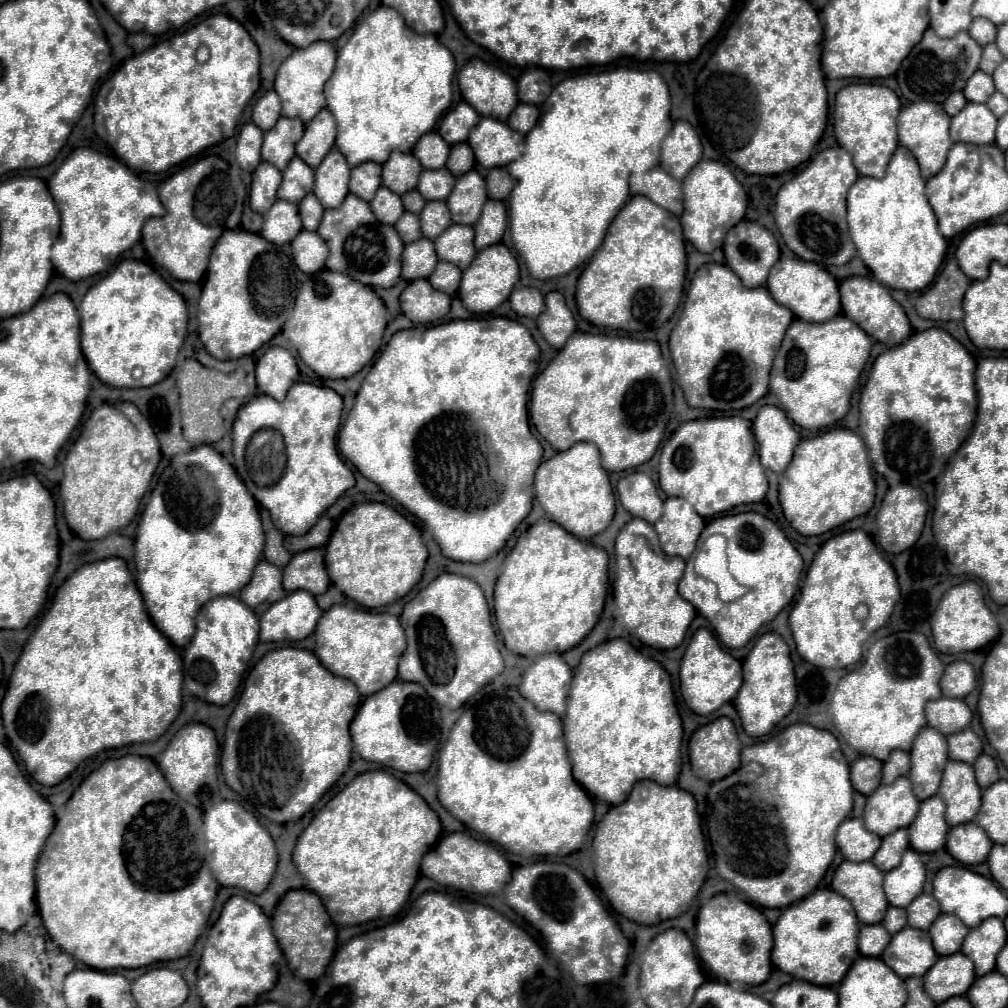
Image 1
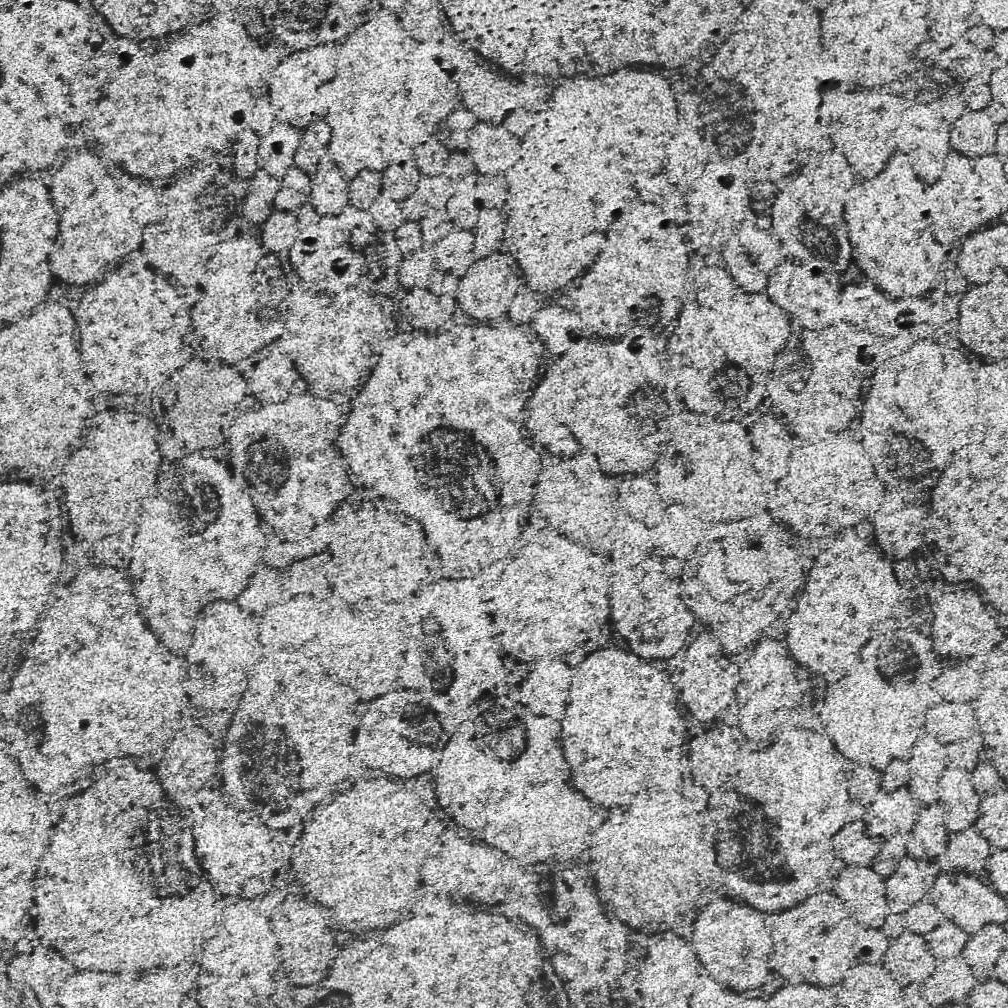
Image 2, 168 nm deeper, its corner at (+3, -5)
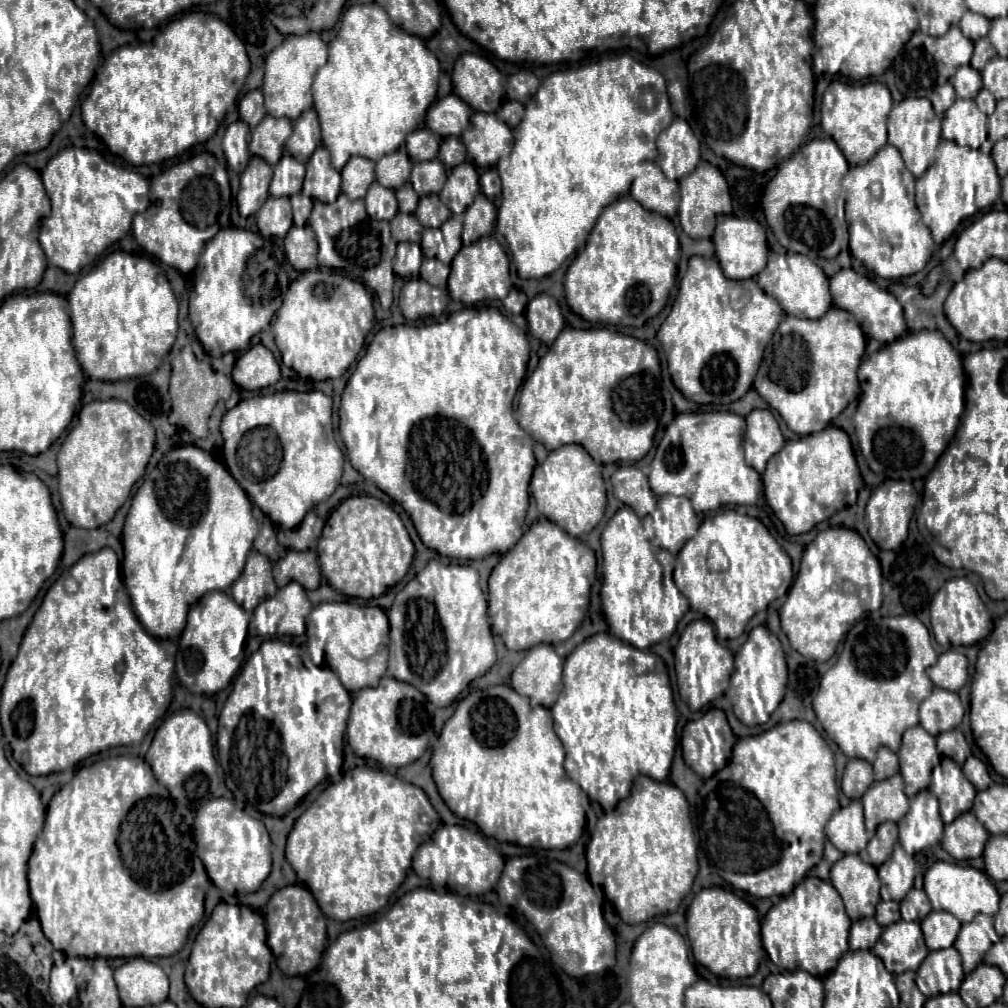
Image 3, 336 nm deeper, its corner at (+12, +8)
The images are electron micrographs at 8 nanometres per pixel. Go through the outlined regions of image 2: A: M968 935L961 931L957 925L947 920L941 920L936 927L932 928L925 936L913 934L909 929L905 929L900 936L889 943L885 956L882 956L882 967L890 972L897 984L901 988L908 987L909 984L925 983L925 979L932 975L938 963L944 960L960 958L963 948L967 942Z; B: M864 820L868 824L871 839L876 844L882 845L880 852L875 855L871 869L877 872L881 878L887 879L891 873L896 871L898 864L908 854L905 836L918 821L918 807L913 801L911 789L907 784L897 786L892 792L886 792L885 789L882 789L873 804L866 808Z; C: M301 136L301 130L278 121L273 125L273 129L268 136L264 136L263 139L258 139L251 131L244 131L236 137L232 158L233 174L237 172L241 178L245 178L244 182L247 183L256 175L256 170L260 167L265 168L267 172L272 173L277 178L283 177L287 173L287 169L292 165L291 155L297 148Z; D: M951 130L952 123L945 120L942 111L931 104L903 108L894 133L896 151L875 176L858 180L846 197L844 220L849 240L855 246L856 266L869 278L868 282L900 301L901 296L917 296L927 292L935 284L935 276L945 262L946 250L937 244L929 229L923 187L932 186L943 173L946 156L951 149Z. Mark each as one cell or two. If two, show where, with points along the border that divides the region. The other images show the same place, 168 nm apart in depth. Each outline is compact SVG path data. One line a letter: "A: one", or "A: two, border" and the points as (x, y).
A: two, border (925, 936), (929, 951), (937, 963)
B: two, border (904, 836), (894, 833), (881, 844)
C: two, border (260, 139), (257, 143), (258, 166)
D: two, border (896, 151), (906, 158), (922, 187)

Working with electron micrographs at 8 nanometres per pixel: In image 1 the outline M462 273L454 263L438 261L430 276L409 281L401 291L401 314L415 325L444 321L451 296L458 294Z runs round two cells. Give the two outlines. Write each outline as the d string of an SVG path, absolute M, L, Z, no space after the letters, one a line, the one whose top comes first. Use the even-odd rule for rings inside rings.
M438 261L434 272L427 278L435 290L453 296L458 294L462 273L454 263Z
M428 278L413 279L399 295L401 314L415 325L444 321L450 310L451 296L437 291Z

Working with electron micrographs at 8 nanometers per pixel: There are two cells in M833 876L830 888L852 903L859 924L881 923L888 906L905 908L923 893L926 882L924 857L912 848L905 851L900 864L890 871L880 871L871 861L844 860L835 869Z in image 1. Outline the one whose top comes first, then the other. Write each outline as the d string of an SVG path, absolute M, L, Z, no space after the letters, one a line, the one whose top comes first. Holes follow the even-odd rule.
M908 848L898 866L885 872L883 888L889 906L905 908L923 893L926 882L924 857Z
M844 860L835 869L830 888L852 903L859 924L878 924L889 906L883 888L884 875L871 861Z

